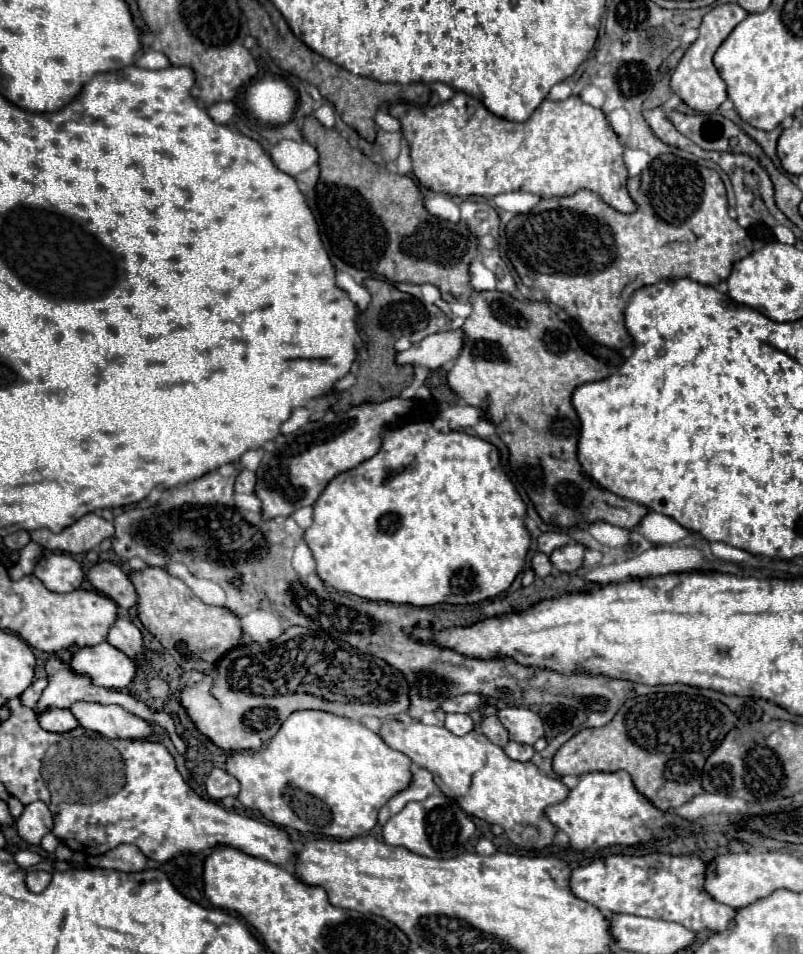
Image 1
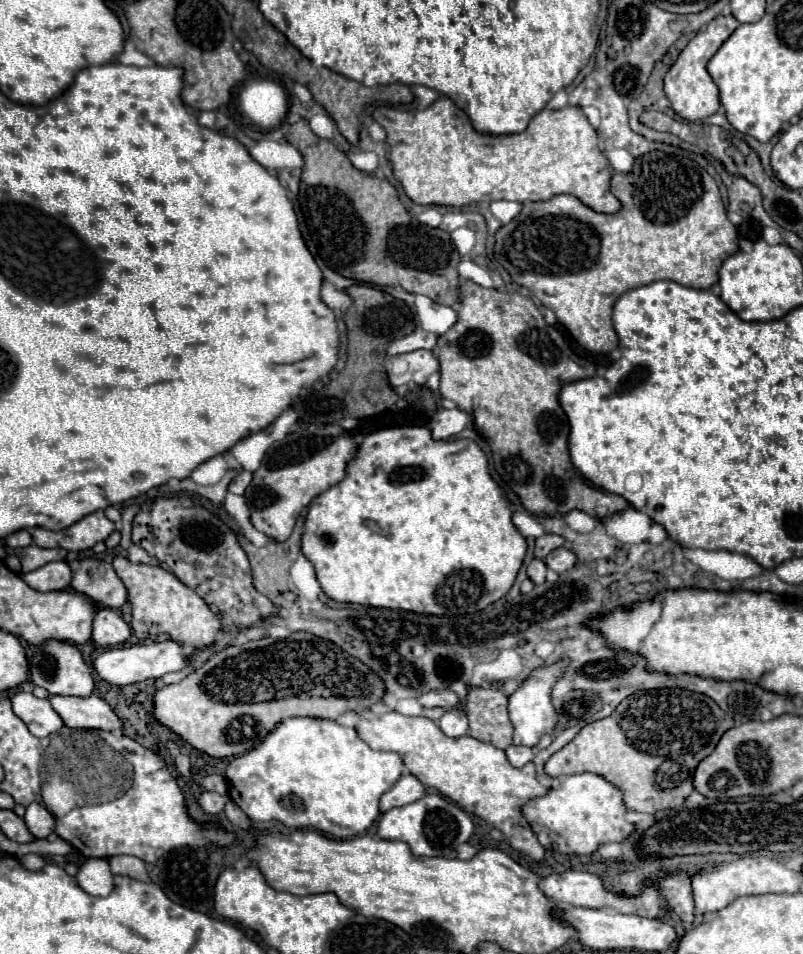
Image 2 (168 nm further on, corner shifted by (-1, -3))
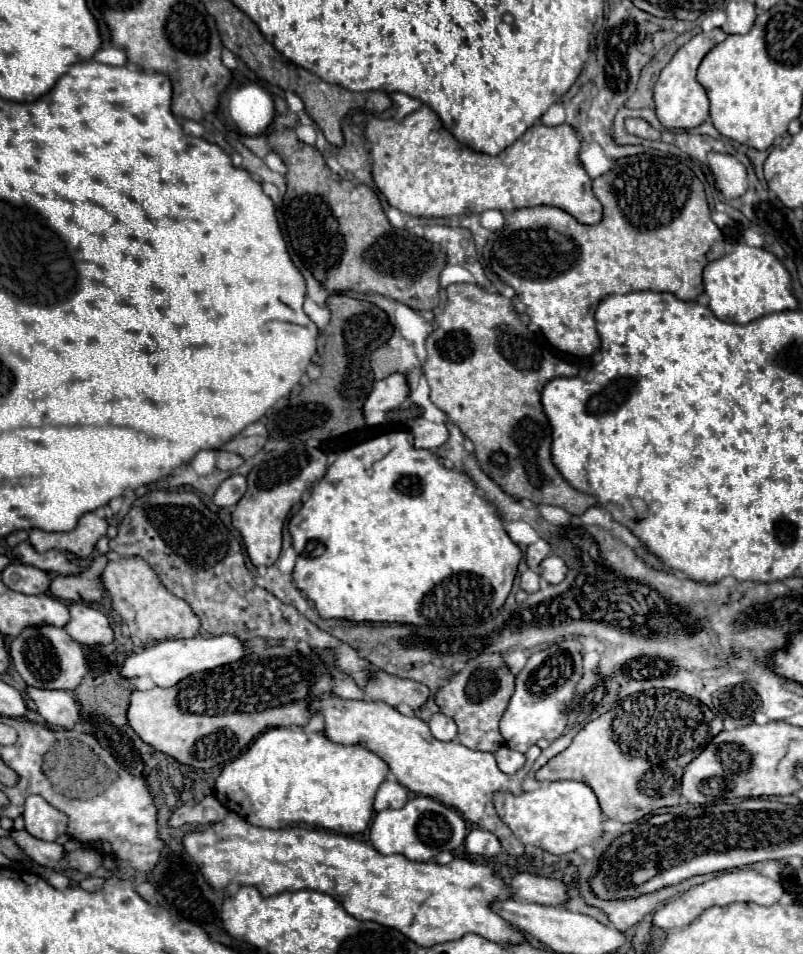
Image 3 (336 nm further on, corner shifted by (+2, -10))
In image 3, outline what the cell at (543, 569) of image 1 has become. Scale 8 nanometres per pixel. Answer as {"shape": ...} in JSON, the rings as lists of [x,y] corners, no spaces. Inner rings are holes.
{"shape":[[[527,570],[521,574],[521,588],[527,592],[527,594],[533,594],[539,590],[539,574],[533,572],[533,570]]]}

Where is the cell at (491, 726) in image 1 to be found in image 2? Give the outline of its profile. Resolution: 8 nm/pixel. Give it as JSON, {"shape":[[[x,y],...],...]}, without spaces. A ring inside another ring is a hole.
{"shape":[[[472,687],[466,703],[470,735],[498,749],[508,749],[512,743],[512,723],[506,705],[508,697],[496,687]]]}

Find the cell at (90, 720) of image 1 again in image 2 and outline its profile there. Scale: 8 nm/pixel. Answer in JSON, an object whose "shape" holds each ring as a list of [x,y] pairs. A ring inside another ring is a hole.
{"shape":[[[98,695],[92,697],[50,697],[52,707],[62,717],[64,725],[74,729],[122,731],[120,717]]]}

